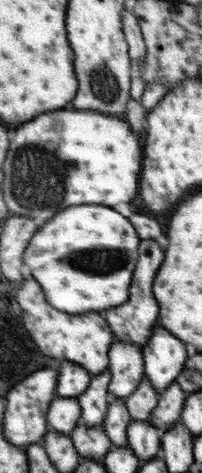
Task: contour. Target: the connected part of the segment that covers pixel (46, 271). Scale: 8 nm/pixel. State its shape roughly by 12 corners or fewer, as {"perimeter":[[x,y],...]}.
{"perimeter":[[107,205],[65,209],[26,251],[73,315],[130,301],[141,235]]}

